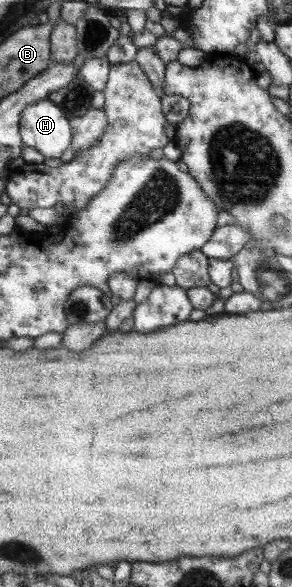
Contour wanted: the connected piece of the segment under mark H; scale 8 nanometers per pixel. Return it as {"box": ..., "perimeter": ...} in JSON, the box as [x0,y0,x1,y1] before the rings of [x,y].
{"box":[19,99,73,159],"perimeter":[[[49,99],[28,105],[19,123],[24,143],[44,157],[59,159],[73,145],[69,118]]]}

